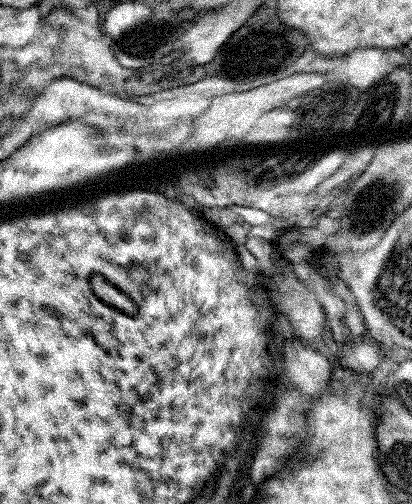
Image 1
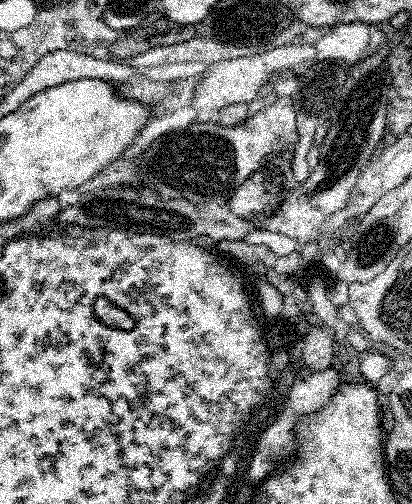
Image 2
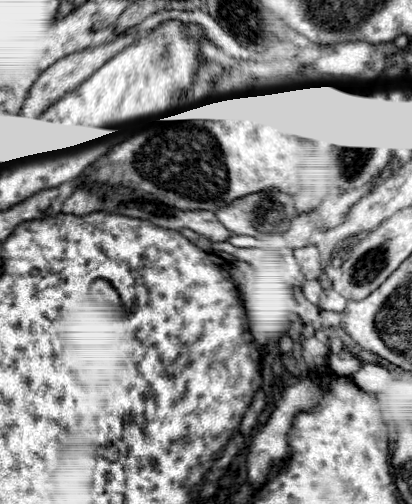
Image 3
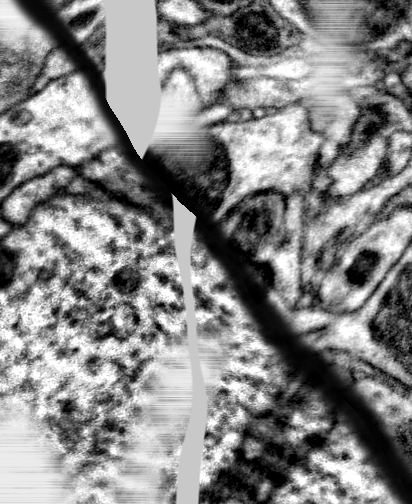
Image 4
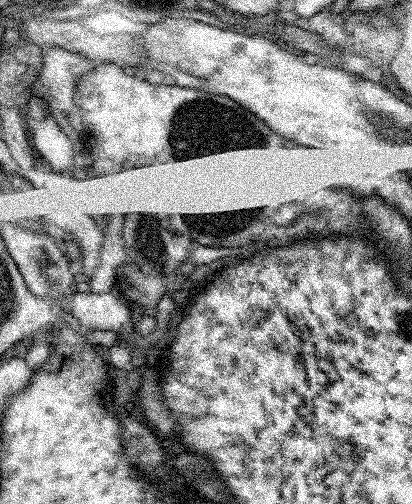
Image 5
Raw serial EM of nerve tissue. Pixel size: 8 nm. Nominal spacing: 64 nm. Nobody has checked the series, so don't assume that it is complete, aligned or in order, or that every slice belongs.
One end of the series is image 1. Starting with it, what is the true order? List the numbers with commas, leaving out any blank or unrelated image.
1, 2, 3, 4, 5

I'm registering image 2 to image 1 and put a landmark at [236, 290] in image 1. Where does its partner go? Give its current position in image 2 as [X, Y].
[251, 328]

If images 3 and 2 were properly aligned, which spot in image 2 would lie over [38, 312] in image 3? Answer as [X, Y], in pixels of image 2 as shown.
[38, 329]

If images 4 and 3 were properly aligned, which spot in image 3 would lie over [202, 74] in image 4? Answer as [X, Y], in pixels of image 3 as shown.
[198, 49]

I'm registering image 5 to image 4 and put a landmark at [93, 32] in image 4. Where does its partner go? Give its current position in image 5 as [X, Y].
[289, 12]

